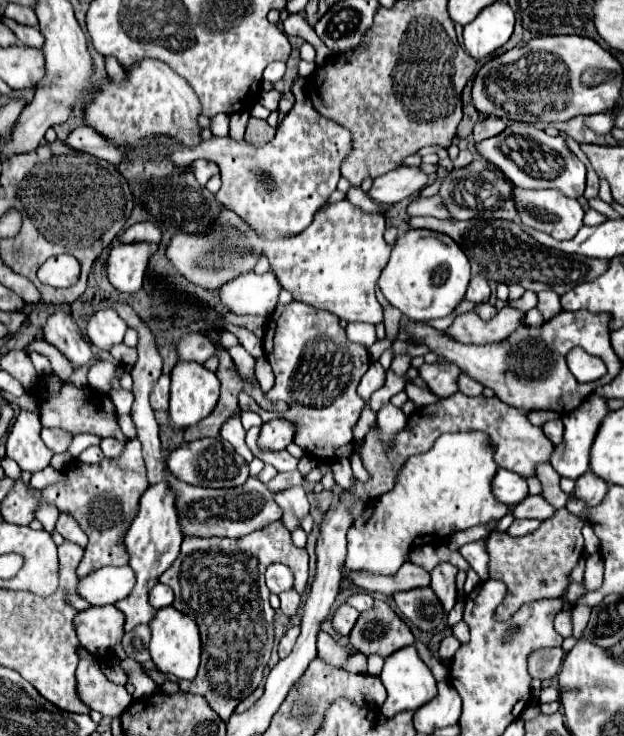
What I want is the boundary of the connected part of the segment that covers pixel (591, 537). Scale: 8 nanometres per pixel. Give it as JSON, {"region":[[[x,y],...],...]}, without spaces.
{"region":[[[588,525],[582,529],[582,533],[584,533],[584,539],[586,539],[586,543],[584,543],[584,553],[588,553],[588,555],[596,553],[596,551],[598,551],[598,547],[600,547],[598,537],[590,531],[590,527],[588,527]]]}

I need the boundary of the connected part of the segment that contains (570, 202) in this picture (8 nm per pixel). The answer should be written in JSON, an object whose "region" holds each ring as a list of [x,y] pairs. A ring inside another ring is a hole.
{"region":[[[514,187],[512,189],[514,195],[514,203],[516,203],[516,211],[520,215],[520,221],[532,229],[544,231],[548,235],[552,235],[558,241],[564,239],[572,239],[578,229],[582,227],[582,219],[584,219],[584,211],[580,207],[580,203],[576,199],[564,197],[564,193],[560,193],[558,189],[546,189],[546,191],[532,191],[532,189],[522,189],[522,187]]]}

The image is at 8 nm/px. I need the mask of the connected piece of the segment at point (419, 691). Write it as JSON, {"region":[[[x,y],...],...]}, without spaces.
{"region":[[[406,645],[406,647],[394,651],[390,657],[386,657],[386,663],[384,663],[380,677],[382,677],[384,687],[388,691],[388,697],[380,709],[386,717],[394,717],[396,713],[406,711],[406,709],[414,711],[414,709],[422,707],[424,703],[428,703],[436,695],[436,679],[430,673],[430,669],[426,667],[426,663],[420,659],[414,645]]]}

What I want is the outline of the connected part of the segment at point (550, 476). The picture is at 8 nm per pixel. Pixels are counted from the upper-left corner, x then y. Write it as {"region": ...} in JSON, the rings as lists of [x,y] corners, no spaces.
{"region":[[[538,463],[538,465],[536,465],[536,477],[538,477],[540,485],[542,485],[542,493],[540,493],[540,495],[542,495],[550,505],[554,505],[556,509],[566,507],[570,495],[566,495],[566,493],[560,489],[560,475],[552,469],[552,465],[550,465],[550,463]]]}

